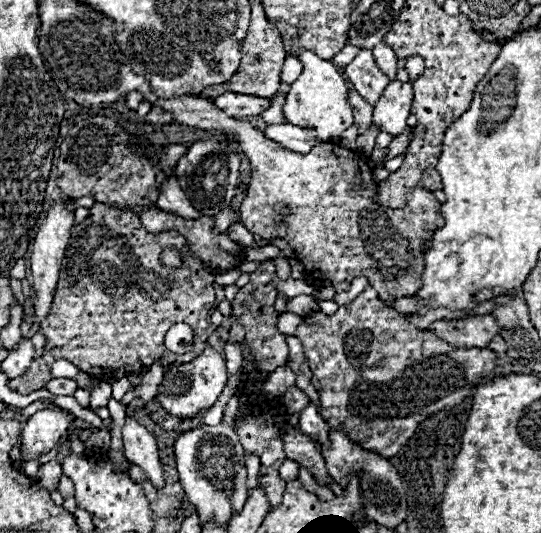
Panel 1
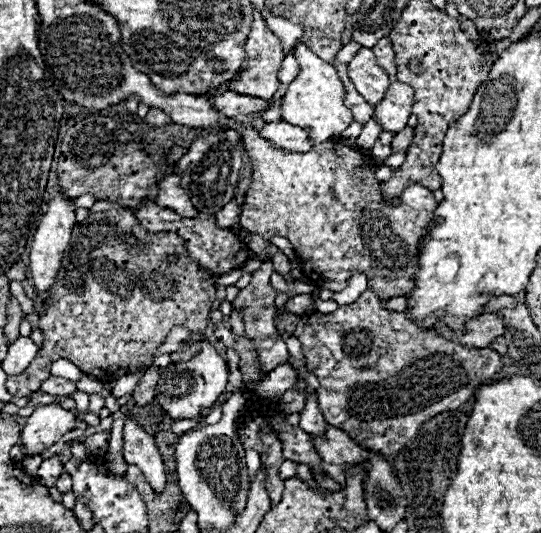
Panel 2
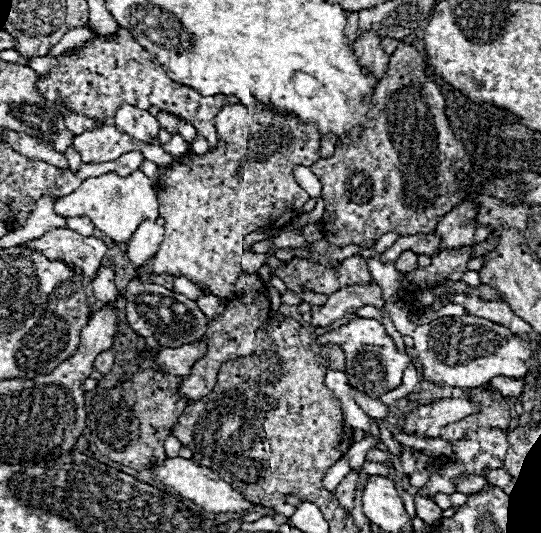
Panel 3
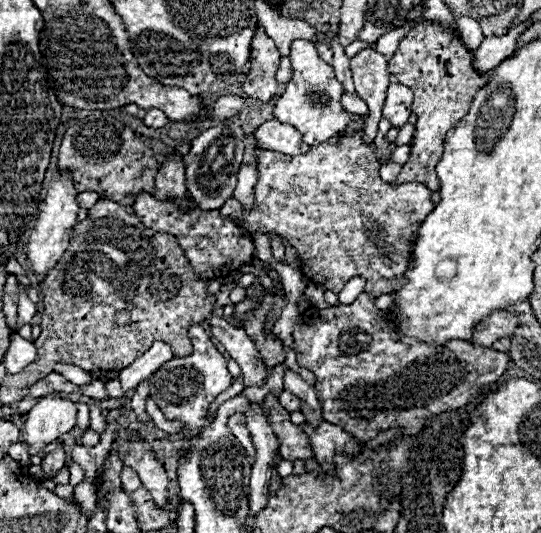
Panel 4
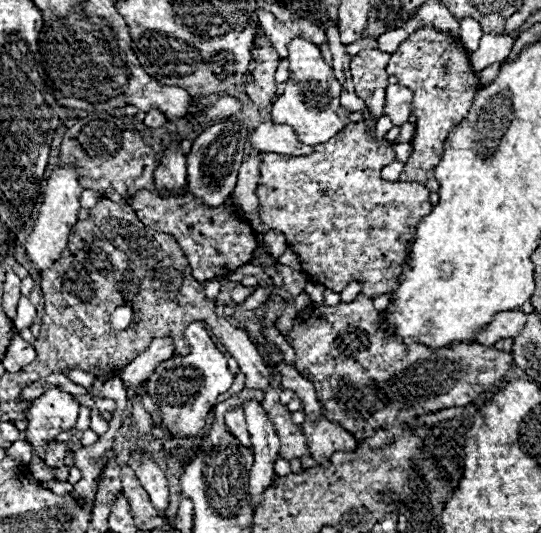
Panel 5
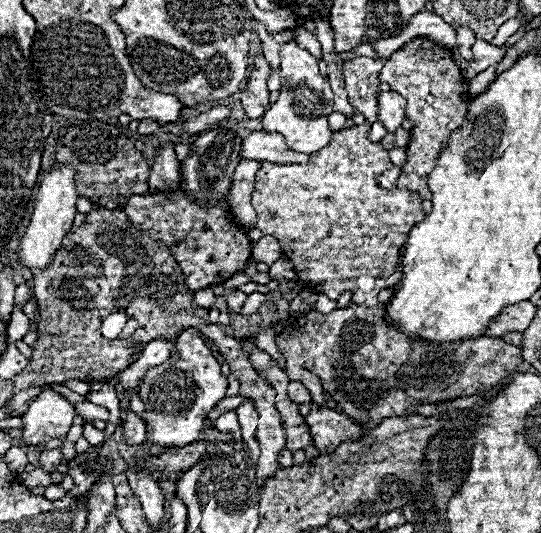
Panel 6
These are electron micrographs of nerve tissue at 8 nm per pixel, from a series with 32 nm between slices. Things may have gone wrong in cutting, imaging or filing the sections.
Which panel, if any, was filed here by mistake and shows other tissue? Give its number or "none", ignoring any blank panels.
none

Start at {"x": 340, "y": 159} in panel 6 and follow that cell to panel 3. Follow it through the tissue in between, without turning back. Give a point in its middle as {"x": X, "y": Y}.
{"x": 234, "y": 201}

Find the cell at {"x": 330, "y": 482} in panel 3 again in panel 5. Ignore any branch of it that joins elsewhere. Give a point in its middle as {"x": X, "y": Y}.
{"x": 78, "y": 376}

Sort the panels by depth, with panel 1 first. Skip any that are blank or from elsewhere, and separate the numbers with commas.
1, 2, 3, 4, 5, 6

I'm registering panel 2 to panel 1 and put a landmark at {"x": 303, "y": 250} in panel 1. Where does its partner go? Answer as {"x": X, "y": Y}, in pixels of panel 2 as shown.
{"x": 303, "y": 250}

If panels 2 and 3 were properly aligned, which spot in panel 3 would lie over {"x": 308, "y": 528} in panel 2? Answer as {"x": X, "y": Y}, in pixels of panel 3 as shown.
{"x": 534, "y": 268}

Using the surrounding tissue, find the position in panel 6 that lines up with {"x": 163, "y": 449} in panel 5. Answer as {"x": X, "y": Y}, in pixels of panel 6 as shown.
{"x": 157, "y": 457}

